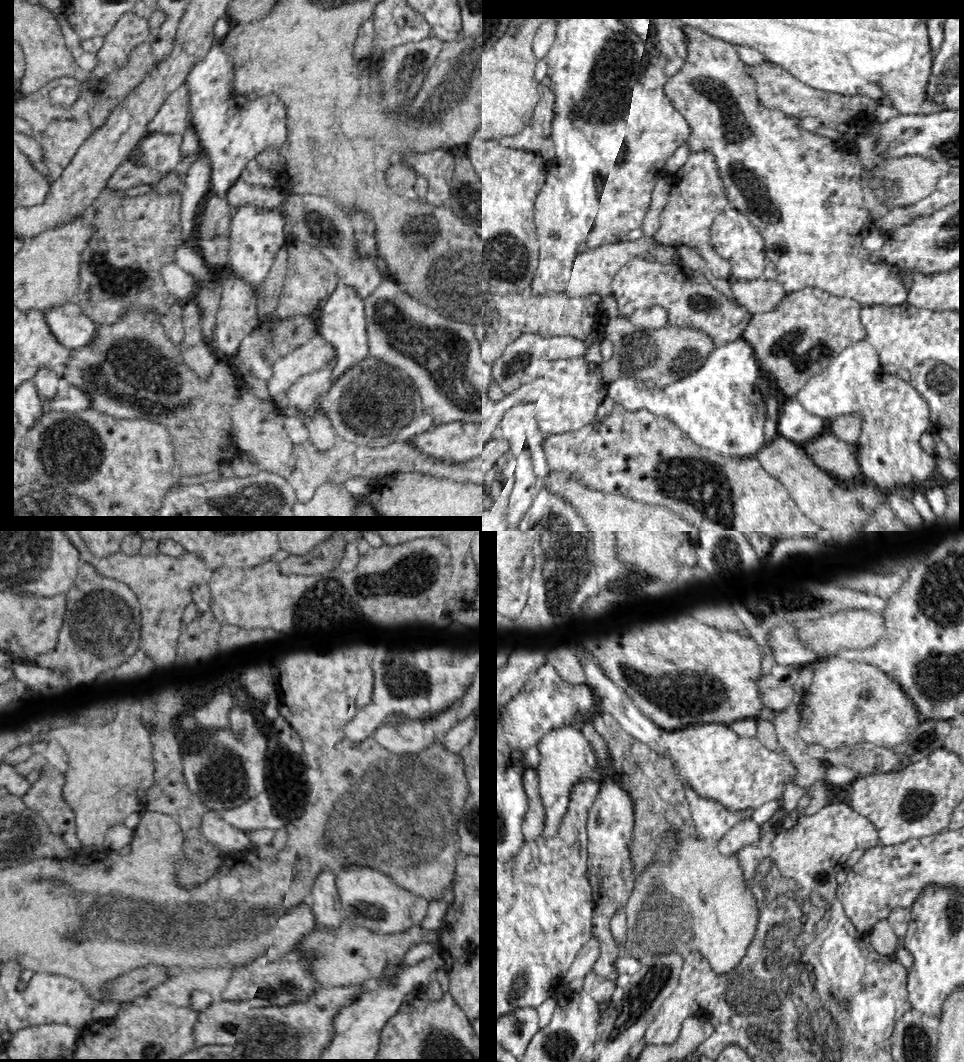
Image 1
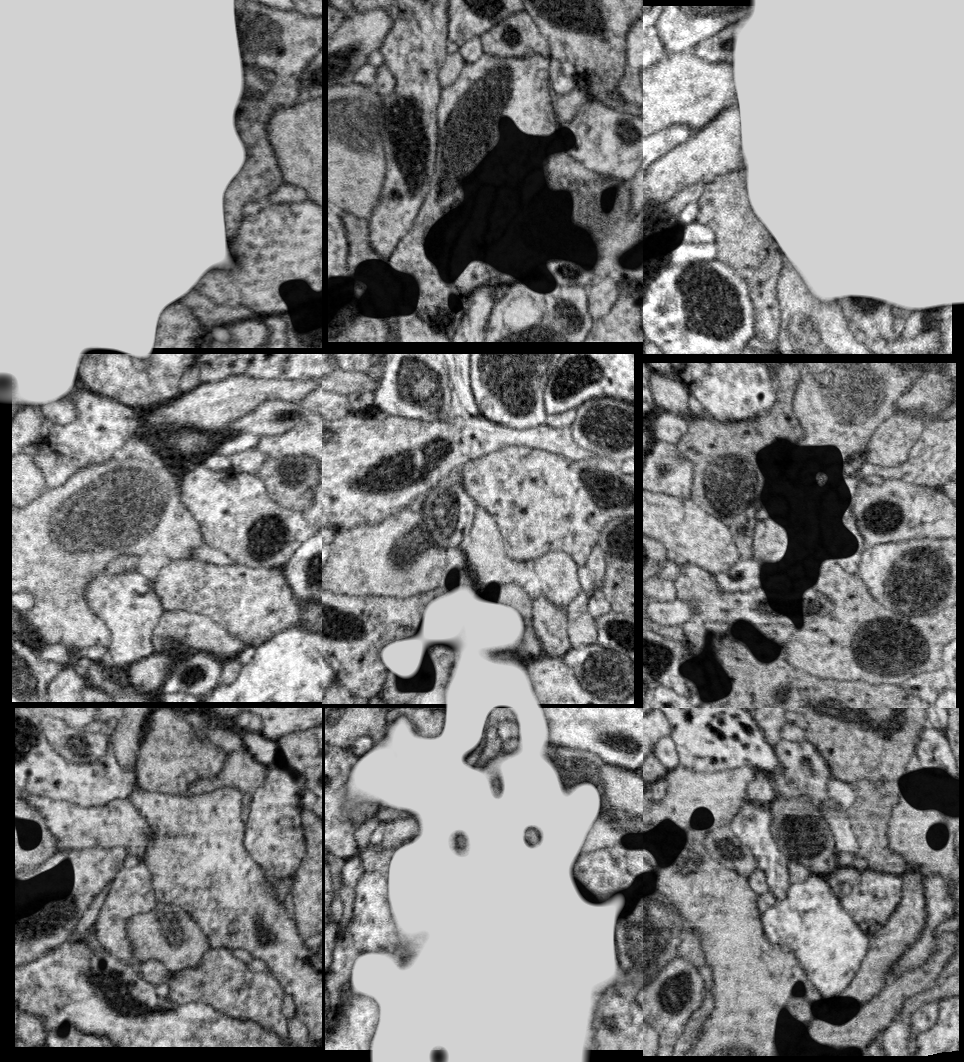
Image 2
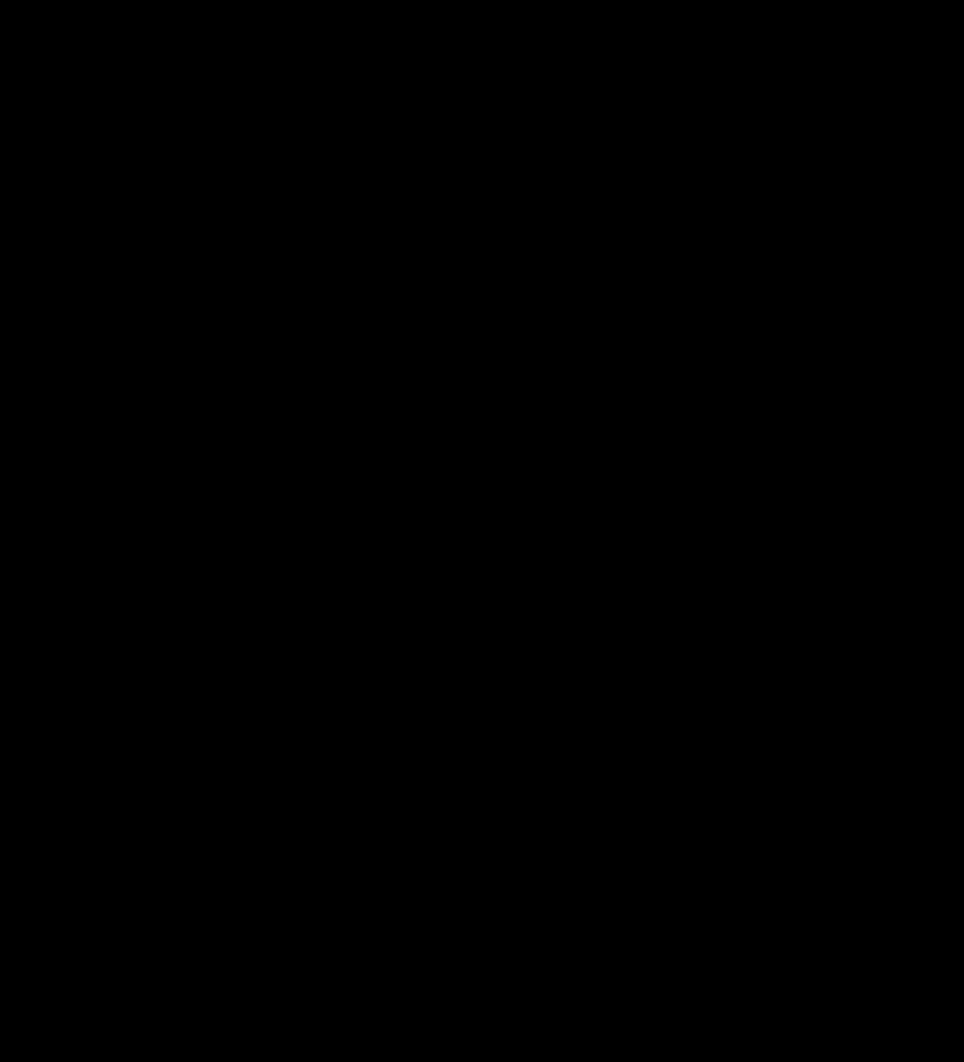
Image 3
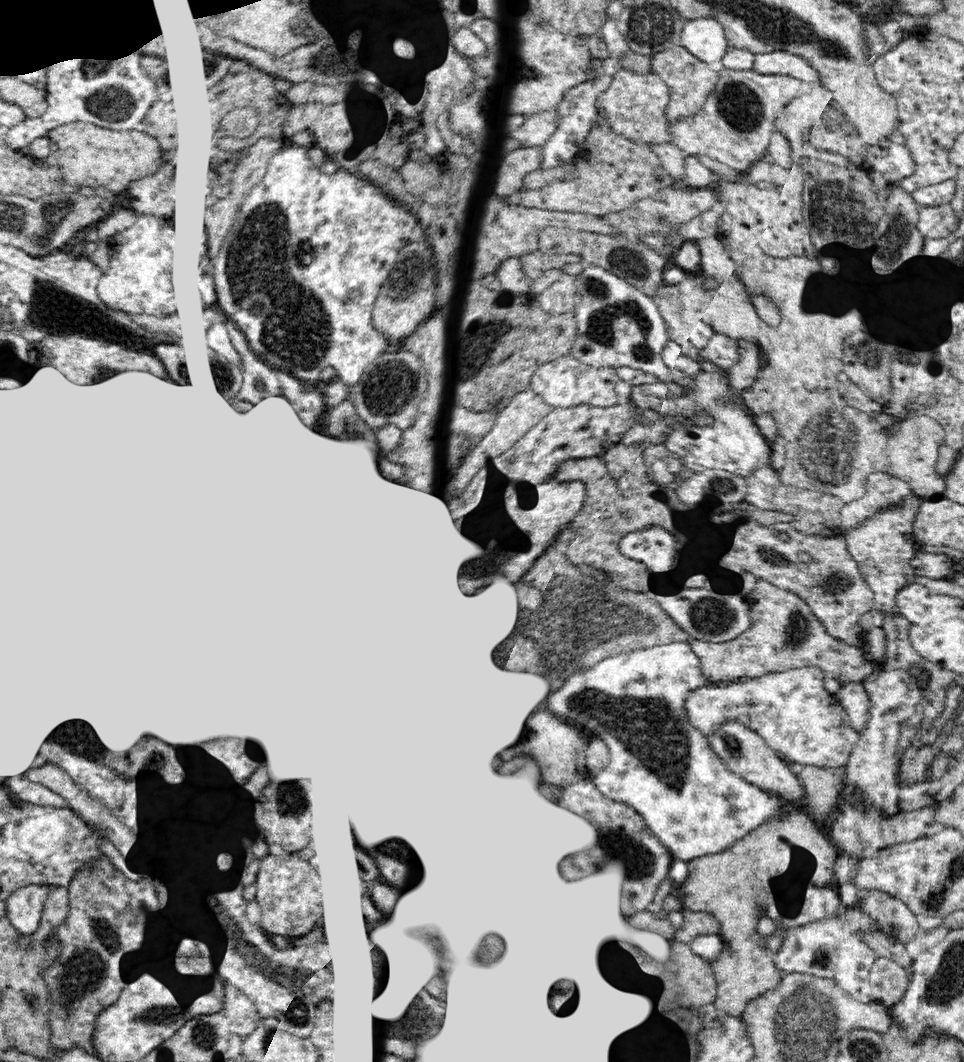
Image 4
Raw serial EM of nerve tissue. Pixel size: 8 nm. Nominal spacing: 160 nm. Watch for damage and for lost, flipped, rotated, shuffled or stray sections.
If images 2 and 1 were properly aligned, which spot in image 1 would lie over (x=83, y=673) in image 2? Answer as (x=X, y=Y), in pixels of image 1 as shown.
(x=917, y=446)

